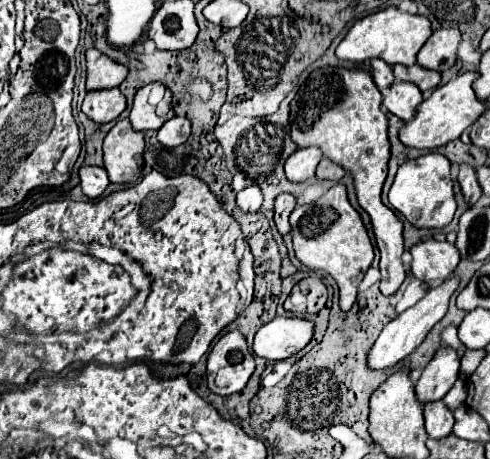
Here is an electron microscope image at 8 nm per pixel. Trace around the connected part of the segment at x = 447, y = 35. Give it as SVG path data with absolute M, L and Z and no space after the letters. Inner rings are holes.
M456 28L436 30L418 52L418 64L436 72L452 68L456 64L456 50L460 40L462 36Z

